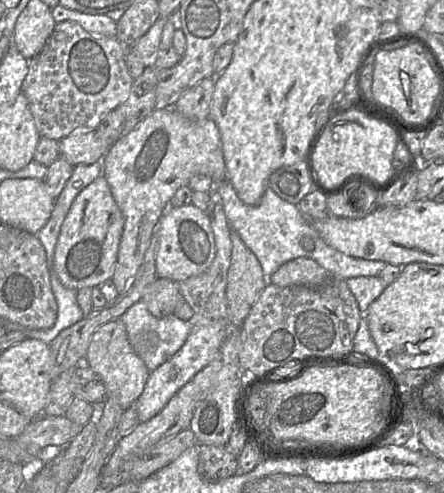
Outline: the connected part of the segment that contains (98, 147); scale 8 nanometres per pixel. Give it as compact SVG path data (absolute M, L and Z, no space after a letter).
M77 128L58 141L60 156L73 166L102 160L108 151L107 143L93 128Z

